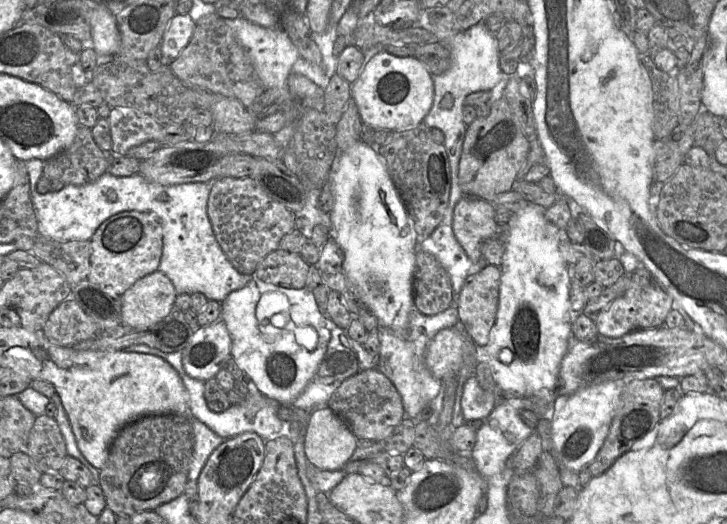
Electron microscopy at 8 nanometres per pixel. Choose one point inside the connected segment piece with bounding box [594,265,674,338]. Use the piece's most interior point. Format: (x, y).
(645, 305)

